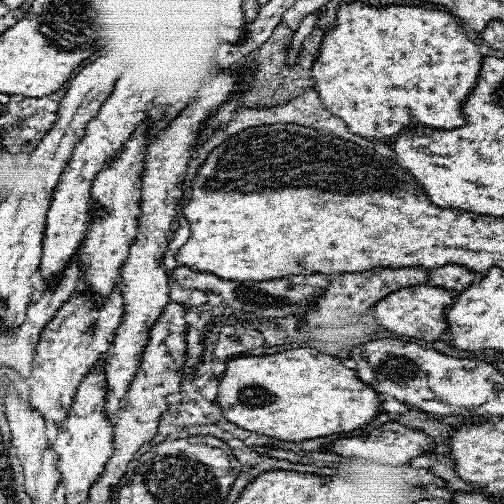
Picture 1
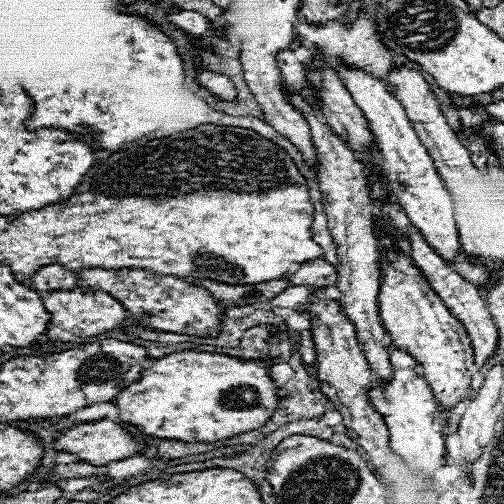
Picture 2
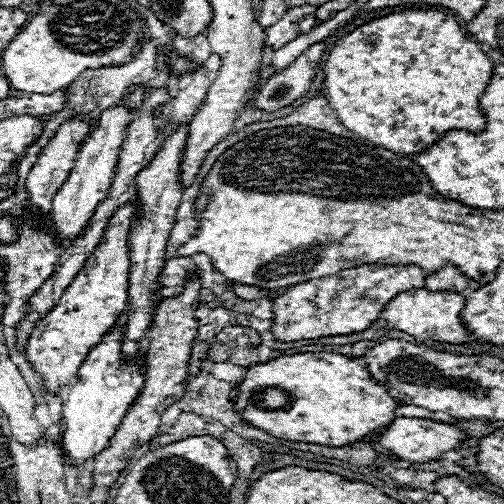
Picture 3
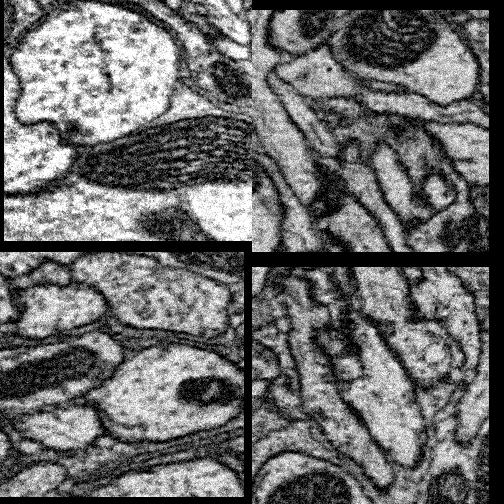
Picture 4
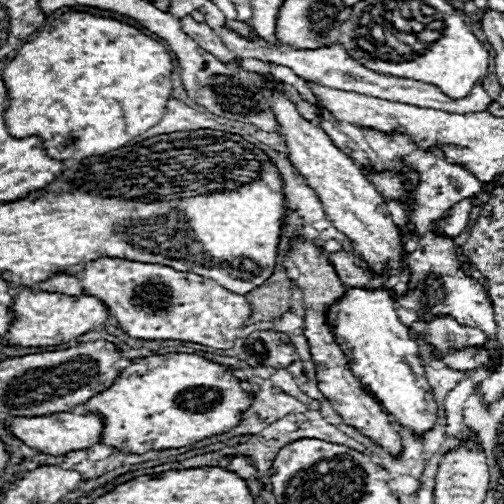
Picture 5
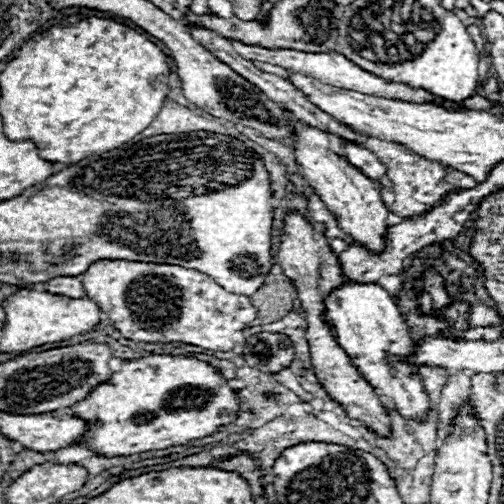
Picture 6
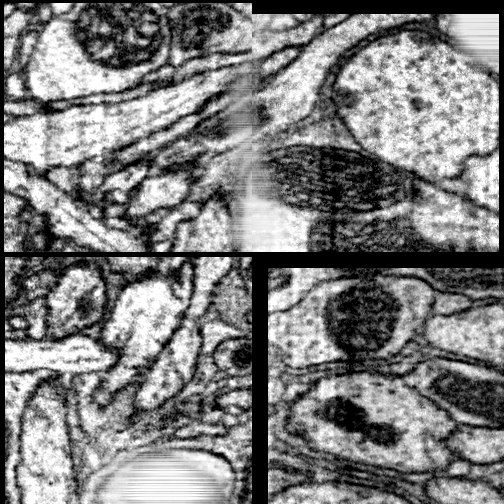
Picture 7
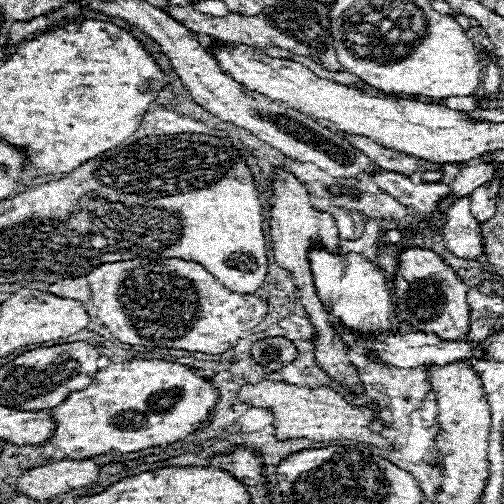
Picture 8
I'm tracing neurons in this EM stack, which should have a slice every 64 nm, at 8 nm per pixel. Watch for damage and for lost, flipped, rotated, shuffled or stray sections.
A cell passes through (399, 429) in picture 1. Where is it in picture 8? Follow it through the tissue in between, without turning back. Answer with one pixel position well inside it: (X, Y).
(20, 428)

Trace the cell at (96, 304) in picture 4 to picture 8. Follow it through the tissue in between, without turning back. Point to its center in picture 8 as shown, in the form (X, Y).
(28, 317)

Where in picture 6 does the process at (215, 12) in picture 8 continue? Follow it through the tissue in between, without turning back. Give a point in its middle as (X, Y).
(220, 5)

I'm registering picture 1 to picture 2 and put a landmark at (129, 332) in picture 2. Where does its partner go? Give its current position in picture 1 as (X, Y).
(374, 332)

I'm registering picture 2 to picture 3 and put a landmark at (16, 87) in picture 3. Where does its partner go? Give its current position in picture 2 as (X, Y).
(487, 87)

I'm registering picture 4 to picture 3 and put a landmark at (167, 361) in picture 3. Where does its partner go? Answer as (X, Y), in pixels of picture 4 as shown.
(321, 376)

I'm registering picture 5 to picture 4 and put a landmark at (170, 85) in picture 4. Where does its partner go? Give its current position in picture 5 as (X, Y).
(166, 96)

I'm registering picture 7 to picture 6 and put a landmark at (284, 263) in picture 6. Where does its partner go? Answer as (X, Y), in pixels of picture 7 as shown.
(224, 267)

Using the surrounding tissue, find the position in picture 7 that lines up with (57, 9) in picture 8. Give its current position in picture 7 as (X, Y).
(441, 23)

